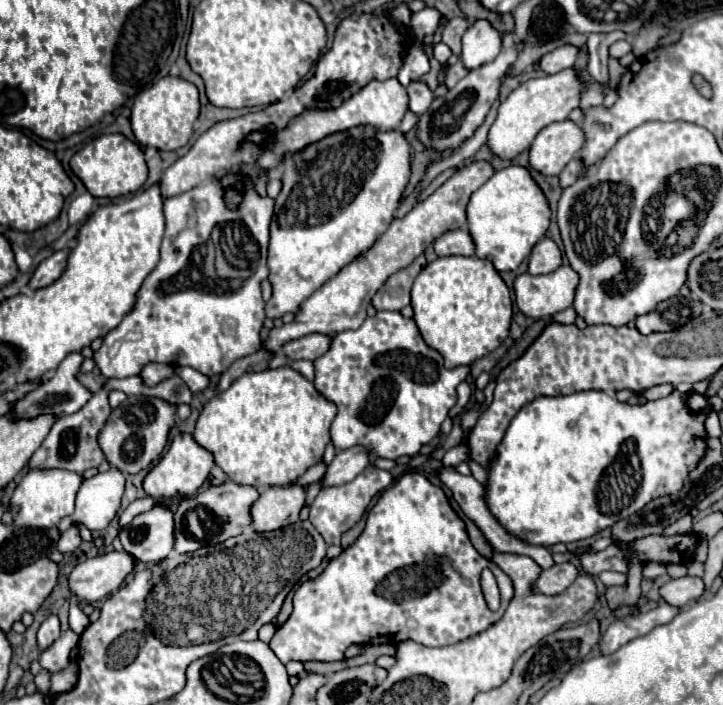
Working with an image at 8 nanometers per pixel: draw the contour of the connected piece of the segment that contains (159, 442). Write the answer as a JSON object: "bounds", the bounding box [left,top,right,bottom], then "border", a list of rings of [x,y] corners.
{"bounds":[98,395,176,475],"border":[[[144,395],[136,399],[128,399],[116,409],[112,409],[108,421],[104,423],[98,435],[98,443],[106,461],[112,467],[120,469],[122,473],[130,473],[130,475],[136,475],[138,471],[150,467],[152,461],[158,459],[166,447],[168,431],[174,425],[174,415],[176,415],[174,405],[156,397],[144,397]]]}

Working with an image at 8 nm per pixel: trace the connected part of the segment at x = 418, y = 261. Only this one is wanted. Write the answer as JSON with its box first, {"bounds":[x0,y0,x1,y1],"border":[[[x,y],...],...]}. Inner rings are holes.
{"bounds":[372,255,426,311],"border":[[[420,255],[416,257],[408,267],[396,271],[372,297],[372,303],[376,309],[390,309],[390,311],[400,311],[402,307],[410,305],[410,289],[416,279],[416,275],[424,269],[426,257]]]}

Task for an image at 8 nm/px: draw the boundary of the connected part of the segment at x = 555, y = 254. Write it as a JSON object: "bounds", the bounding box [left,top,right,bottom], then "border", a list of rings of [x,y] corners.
{"bounds":[528,237,562,275],"border":[[[544,237],[532,249],[528,273],[530,275],[548,275],[548,273],[556,271],[560,265],[562,265],[562,253],[560,253],[558,245],[552,239]]]}

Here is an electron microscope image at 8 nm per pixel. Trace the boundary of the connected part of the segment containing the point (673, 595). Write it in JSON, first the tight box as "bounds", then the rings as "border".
{"bounds":[660,577,704,607],"border":[[[680,577],[680,579],[670,579],[660,587],[660,595],[666,603],[676,605],[676,607],[686,607],[700,599],[704,593],[704,583],[700,577]]]}

